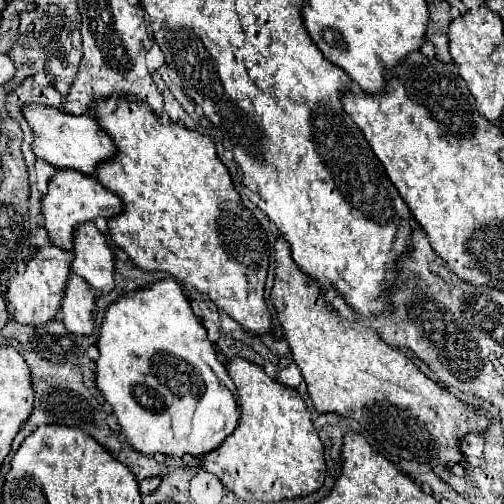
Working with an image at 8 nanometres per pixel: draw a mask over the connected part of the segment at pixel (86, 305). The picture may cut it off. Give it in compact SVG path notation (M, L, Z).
M71 276L67 282L67 292L63 298L63 324L69 332L79 336L91 336L95 330L95 322L91 322L95 310L95 294L85 280L79 276Z

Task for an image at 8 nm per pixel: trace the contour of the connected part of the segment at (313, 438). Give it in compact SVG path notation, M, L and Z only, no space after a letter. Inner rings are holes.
M243 358L227 364L239 392L239 428L215 452L201 458L203 468L219 476L223 484L243 500L279 502L317 492L325 482L323 442L319 440L311 414L297 390L269 378L265 370Z

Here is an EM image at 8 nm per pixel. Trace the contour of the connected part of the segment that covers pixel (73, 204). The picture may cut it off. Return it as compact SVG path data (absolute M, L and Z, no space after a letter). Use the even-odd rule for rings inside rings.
M57 170L49 182L49 192L43 196L43 216L45 230L51 242L63 250L73 250L73 230L83 222L93 222L95 218L113 218L123 212L123 202L117 194L103 188L97 178L83 176L75 170Z

